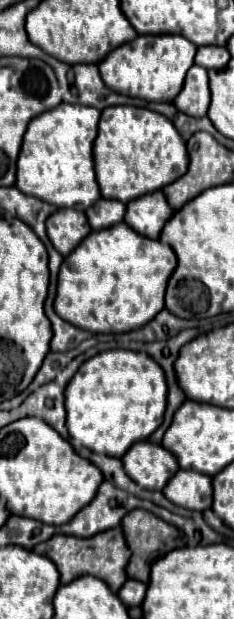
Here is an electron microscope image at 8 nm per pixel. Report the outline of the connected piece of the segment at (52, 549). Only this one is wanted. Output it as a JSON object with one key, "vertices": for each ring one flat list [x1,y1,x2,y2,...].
{"vertices":[[121,527,107,529,107,531,97,533,93,537,87,537,87,539,73,537,73,535,53,535,43,545,43,549,45,549,45,555,55,561,55,565,57,565,57,569,61,573,61,583,71,583,71,579,77,579,81,575,97,575,113,591,119,591,119,587,123,587,123,583,127,581,125,567,129,563,131,551,129,551,129,547,125,543]]}

